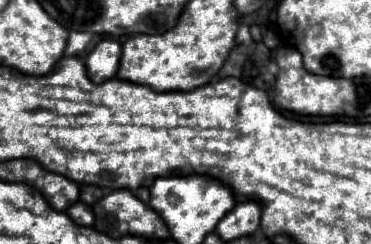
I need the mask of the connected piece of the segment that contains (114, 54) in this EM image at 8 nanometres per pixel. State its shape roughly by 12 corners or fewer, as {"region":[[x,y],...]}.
{"region":[[101,40],[87,58],[93,82],[117,74],[121,44]]}

